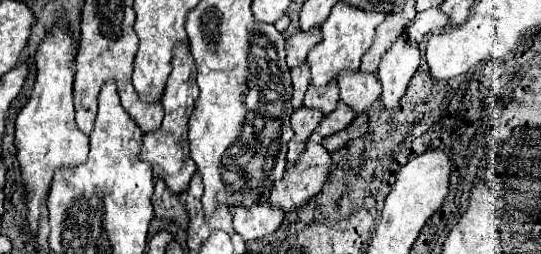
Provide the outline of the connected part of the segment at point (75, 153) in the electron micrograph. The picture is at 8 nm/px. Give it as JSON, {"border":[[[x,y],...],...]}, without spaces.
{"border":[[[62,25],[54,27],[38,47],[38,75],[32,89],[32,97],[16,117],[16,157],[22,171],[22,185],[26,189],[28,205],[28,225],[32,235],[38,235],[40,229],[40,209],[42,201],[48,197],[54,173],[62,167],[74,169],[88,159],[88,137],[74,123],[74,105],[72,105],[72,45]]]}

